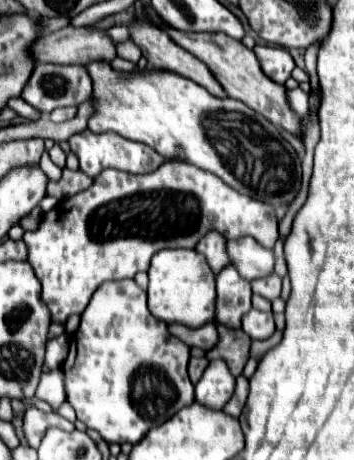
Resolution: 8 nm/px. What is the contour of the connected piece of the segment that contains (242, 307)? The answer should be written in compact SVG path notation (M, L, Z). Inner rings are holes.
M233 266L217 274L217 322L239 328L241 318L251 310L251 282L243 280Z

